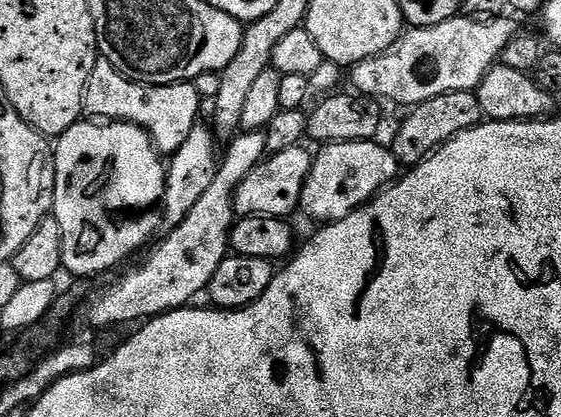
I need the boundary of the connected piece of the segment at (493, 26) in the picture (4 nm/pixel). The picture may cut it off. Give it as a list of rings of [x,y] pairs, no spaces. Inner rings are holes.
[[[458,16],[443,24],[406,29],[397,43],[384,54],[363,60],[358,66],[352,67],[354,86],[352,89],[378,100],[390,98],[391,101],[405,106],[404,108],[418,106],[421,102],[431,100],[435,96],[443,96],[452,90],[476,91],[483,76],[487,76],[492,66],[498,65],[503,48],[507,48],[509,41],[519,33],[519,27],[512,22],[511,18],[506,16],[492,18],[490,22],[480,22],[474,18]]]

